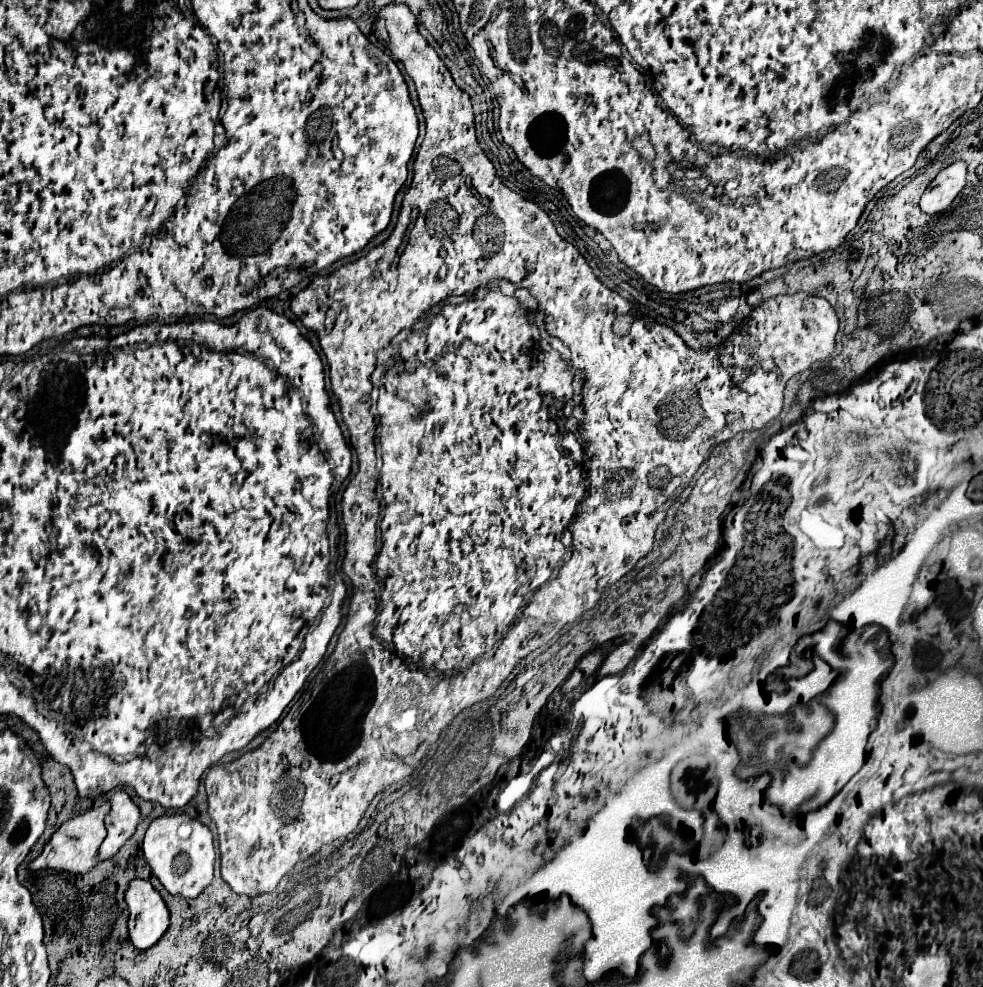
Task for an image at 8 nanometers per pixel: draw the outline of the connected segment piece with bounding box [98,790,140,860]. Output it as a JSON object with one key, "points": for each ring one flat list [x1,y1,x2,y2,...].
{"points":[[118,790,110,798,110,812,106,816,106,830,108,836,100,844,98,858,108,860,112,858,136,832,136,826,140,822,140,808,132,802,132,798,124,792]]}

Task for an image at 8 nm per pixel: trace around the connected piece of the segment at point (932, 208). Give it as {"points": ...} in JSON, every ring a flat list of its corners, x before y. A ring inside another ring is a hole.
{"points":[[958,160,944,168,926,188,920,200,922,212,934,216,944,212,966,186,966,162]]}

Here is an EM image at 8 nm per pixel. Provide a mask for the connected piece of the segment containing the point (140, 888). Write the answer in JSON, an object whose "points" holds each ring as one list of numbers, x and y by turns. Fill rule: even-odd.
{"points":[[132,880,126,890,130,910,130,940,138,950,154,946,170,926,170,912,160,892,148,880]]}

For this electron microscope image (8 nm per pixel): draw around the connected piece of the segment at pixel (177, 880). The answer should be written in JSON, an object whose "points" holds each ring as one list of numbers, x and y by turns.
{"points":[[174,814,174,816,160,816,152,820,144,836,142,850,154,876,170,894,196,898,212,882,214,860,216,860,214,838,208,826,200,824,190,816]]}

